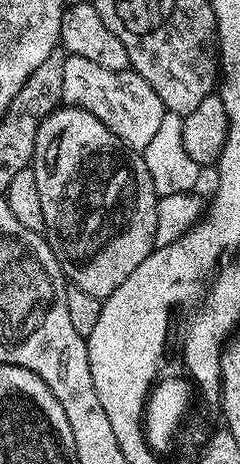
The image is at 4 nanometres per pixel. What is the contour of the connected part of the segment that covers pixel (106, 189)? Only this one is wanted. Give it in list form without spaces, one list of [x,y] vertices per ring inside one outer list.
[[[59,107],[42,120],[36,131],[32,168],[36,175],[40,204],[44,210],[44,236],[52,247],[56,259],[62,264],[62,271],[66,275],[67,282],[75,289],[88,291],[88,295],[96,295],[103,299],[110,297],[112,291],[116,291],[116,287],[120,287],[120,283],[124,283],[124,279],[128,279],[128,275],[132,275],[132,271],[136,271],[136,267],[140,267],[140,263],[144,263],[144,259],[148,259],[148,255],[153,253],[156,248],[154,243],[156,239],[156,203],[159,195],[152,187],[152,175],[148,175],[148,167],[144,163],[144,159],[135,150],[129,149],[111,129],[104,127],[104,123],[100,123],[100,119],[96,119],[96,115],[92,115],[87,109]]]

